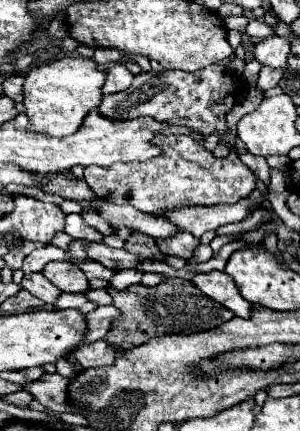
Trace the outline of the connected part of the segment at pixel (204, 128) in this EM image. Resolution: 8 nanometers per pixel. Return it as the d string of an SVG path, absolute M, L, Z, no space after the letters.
M209 65L199 71L147 71L139 73L133 79L133 85L127 91L105 95L99 105L99 115L113 121L137 119L143 115L153 117L159 123L169 125L185 125L203 135L219 133L221 137L227 133L225 115L237 103L237 83L235 77L223 65Z

